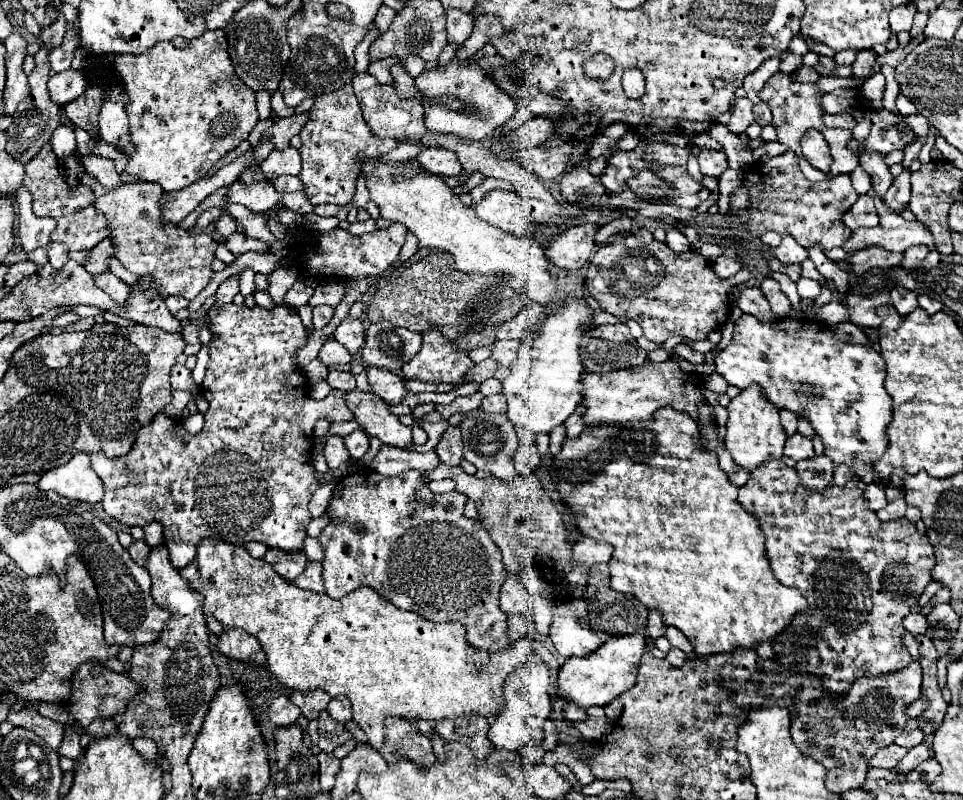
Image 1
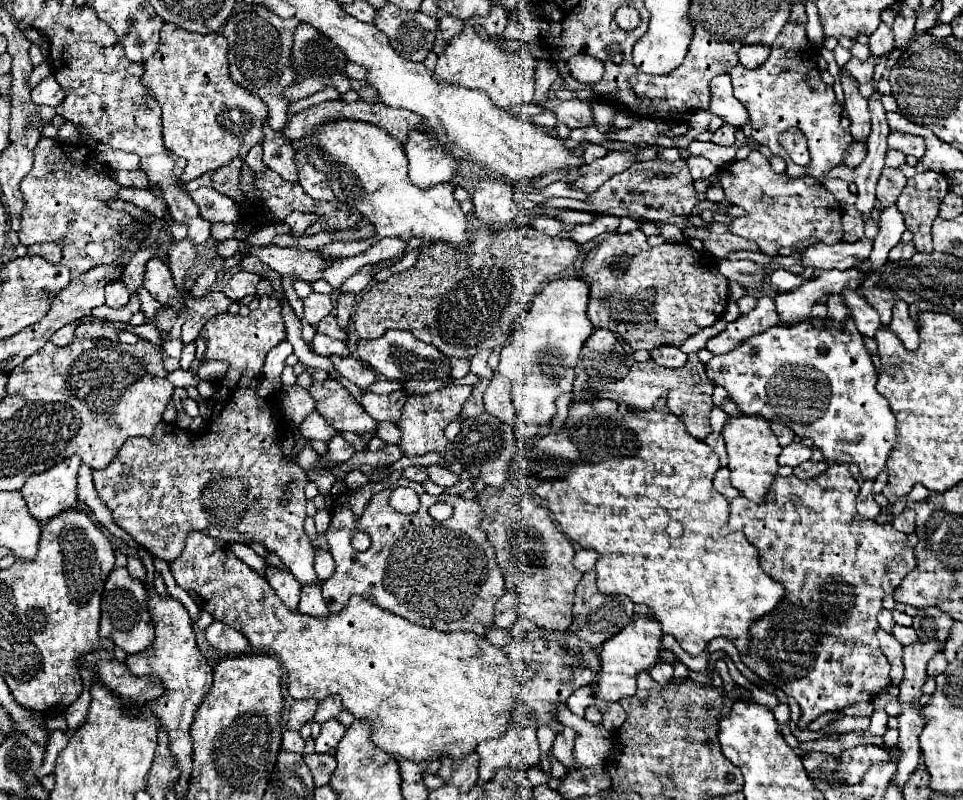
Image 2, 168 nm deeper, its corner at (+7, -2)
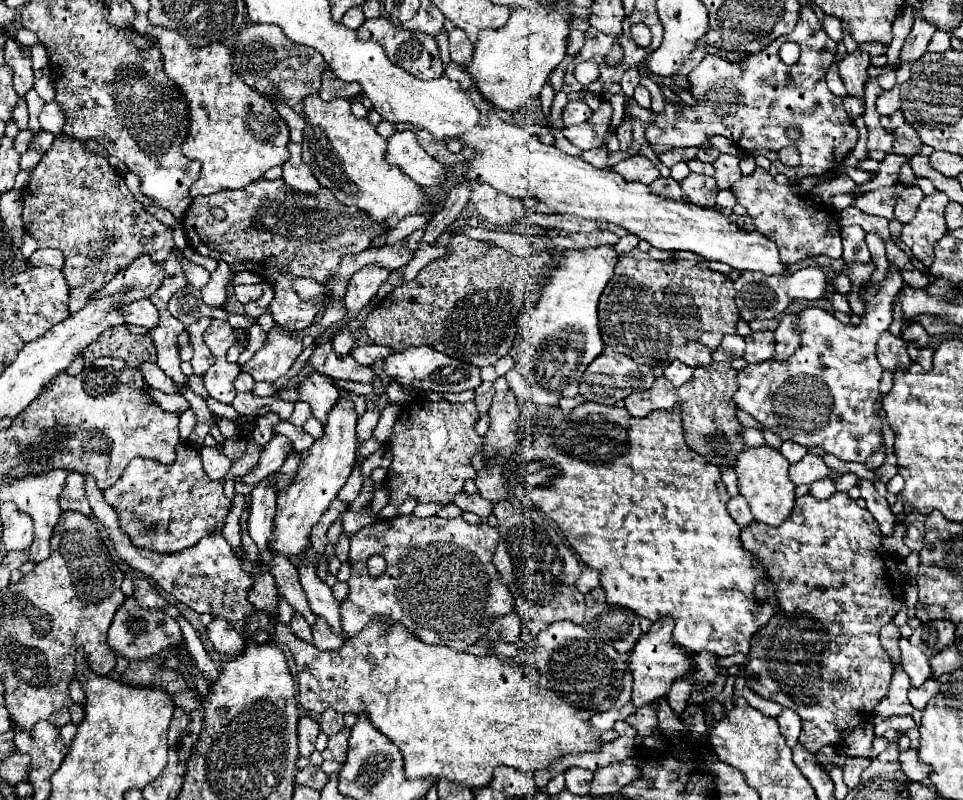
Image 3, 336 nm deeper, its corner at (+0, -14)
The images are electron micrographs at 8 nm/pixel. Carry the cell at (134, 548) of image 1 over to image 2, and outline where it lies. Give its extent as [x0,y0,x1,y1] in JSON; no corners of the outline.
[127,556,147,582]

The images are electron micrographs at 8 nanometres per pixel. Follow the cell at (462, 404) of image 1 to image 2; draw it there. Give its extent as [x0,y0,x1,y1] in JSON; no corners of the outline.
[397,386,471,466]

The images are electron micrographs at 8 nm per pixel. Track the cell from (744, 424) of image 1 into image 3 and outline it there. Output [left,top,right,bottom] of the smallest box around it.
[736,446,794,526]

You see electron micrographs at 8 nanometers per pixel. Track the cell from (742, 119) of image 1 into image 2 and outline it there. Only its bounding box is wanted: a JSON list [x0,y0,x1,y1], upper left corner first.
[711,124,735,146]

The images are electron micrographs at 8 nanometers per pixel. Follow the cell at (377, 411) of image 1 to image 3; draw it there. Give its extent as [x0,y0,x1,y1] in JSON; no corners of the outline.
[298,372,340,424]

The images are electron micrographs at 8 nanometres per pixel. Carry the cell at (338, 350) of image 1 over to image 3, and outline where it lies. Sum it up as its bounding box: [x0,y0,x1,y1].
[332,332,354,356]

